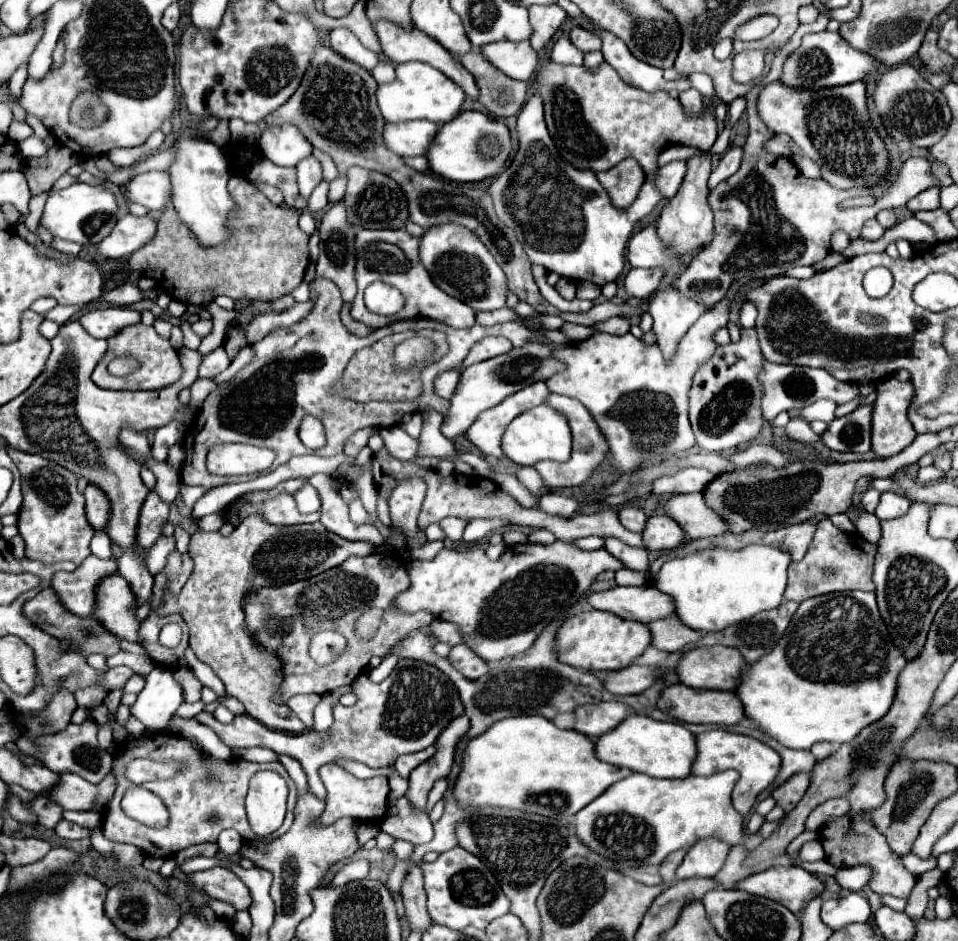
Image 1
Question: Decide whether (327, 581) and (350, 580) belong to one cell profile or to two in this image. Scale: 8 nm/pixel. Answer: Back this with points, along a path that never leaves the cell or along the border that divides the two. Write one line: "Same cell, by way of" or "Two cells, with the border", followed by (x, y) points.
Same cell, by way of (338, 581)

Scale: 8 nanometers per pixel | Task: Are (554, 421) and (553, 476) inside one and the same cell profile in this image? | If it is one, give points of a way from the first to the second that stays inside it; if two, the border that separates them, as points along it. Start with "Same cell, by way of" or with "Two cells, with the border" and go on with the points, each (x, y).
Two cells, with the border (534, 467), (539, 461), (543, 460), (567, 462), (572, 453), (573, 432), (571, 431), (569, 420), (565, 414), (548, 406), (547, 403)

